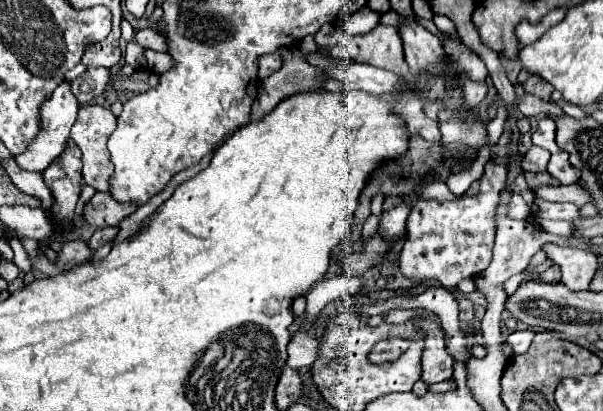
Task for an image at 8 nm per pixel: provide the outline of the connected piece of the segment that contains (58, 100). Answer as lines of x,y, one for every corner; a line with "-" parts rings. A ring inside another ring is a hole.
64,82
60,84
60,88
56,88
56,92
52,94
52,100
44,102
44,108
42,108
42,124
40,124
40,136
36,138
34,146
28,148
28,152
16,156
16,164
22,168
22,170
28,170
28,172
42,172
66,146
68,138
70,138
70,128
76,120
76,114
78,114
78,108
80,108
80,102
76,100
76,96
72,94
72,82

